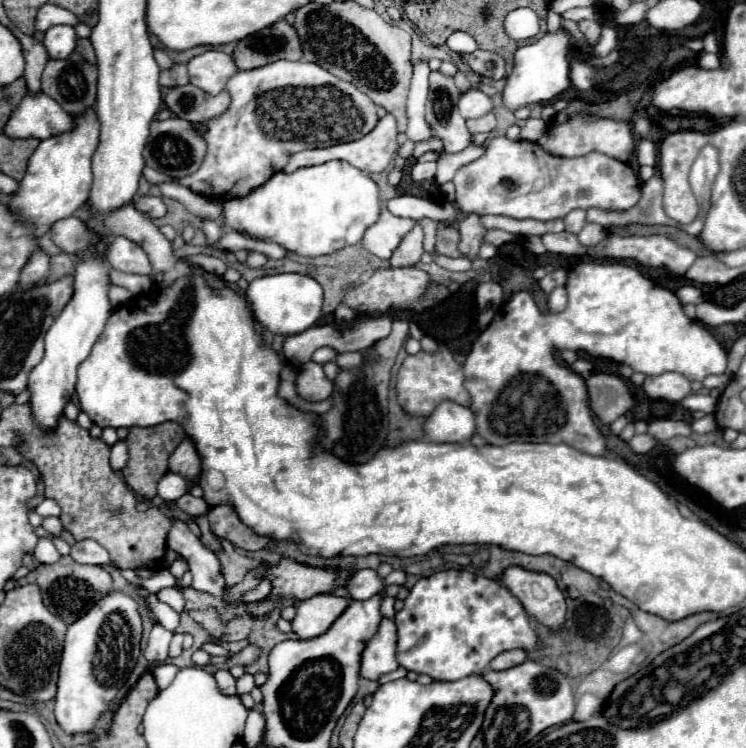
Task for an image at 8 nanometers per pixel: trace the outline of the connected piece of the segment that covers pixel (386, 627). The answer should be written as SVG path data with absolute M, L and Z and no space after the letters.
M382 617L374 637L366 641L360 657L360 677L376 681L380 675L398 669L396 661L396 625L392 619Z

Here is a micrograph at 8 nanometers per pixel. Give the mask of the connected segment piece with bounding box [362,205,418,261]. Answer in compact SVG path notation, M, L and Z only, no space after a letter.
M382 205L382 213L380 219L364 233L362 245L376 257L380 259L390 259L390 255L394 253L394 249L398 247L398 243L402 241L402 237L416 225L418 221L414 219L404 219L404 217L396 217L392 215L386 205Z

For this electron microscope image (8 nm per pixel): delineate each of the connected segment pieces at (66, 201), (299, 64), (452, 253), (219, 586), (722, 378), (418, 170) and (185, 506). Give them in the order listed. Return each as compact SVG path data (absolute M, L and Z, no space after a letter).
M94 107L82 111L82 115L72 115L74 127L66 133L40 141L30 157L28 171L20 181L18 193L10 201L10 209L34 227L36 237L42 237L58 219L70 217L78 211L90 193L90 141L100 137L100 121Z
M278 61L254 71L238 71L228 79L226 91L232 99L230 107L218 117L204 119L202 125L206 131L198 131L208 147L200 169L192 175L174 179L174 183L204 197L246 197L280 171L292 153L356 141L368 135L378 123L376 105L368 95L358 91L352 83L330 75L326 69L308 61Z
M448 227L438 229L438 241L436 241L438 253L448 257L462 257L458 243L460 243L460 233L456 229L448 229Z
M174 519L168 535L168 549L176 551L190 565L190 573L194 575L192 587L196 591L204 591L216 597L222 597L226 585L220 571L220 561L212 549L202 545L202 541L188 529L186 523Z
M710 375L710 377L706 377L704 381L702 381L702 385L706 387L706 389L724 389L726 387L726 383L730 381L730 377L728 375Z
M416 163L412 167L412 181L414 183L422 183L426 179L434 179L434 173L436 173L436 163Z
M190 493L182 495L182 497L176 501L176 505L178 505L182 511L186 511L188 515L192 515L192 517L204 515L204 513L208 513L208 509L210 509L204 499L196 499L196 497L192 497Z

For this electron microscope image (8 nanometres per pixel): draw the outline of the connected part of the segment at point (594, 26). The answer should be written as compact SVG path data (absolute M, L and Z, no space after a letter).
M580 21L578 25L580 25L582 33L590 39L590 43L592 43L592 45L596 45L596 43L598 43L598 39L600 39L600 25L598 25L596 21Z

